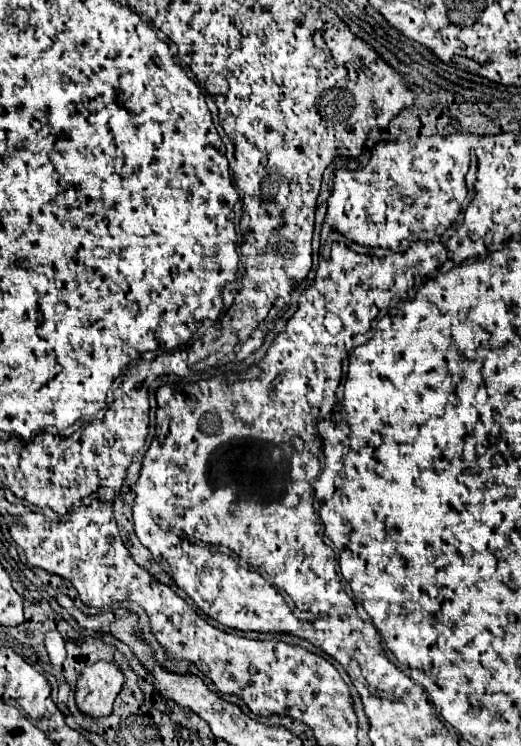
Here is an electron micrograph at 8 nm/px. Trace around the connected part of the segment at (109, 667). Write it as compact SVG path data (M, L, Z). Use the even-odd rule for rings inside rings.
M112 662L86 666L76 680L76 706L84 716L104 718L112 714L112 702L122 690L124 676Z

